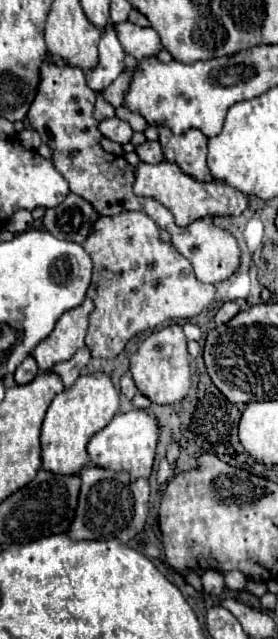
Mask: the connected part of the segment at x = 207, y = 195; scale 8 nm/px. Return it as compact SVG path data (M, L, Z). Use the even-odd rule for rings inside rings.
M140 162L136 166L136 180L134 180L134 192L138 196L148 196L158 200L162 206L166 206L178 226L188 226L198 218L204 216L232 216L242 214L248 208L248 196L240 194L240 190L222 184L222 182L198 182L184 174L174 162L160 162L160 164L146 164Z

